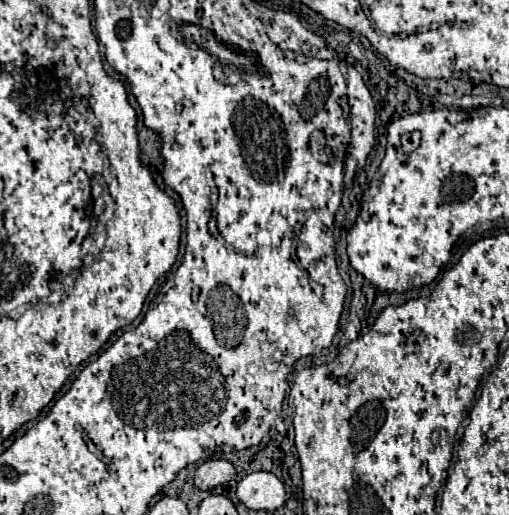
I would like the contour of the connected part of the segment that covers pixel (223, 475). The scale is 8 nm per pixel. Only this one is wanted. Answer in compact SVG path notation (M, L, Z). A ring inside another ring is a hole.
M211 459L211 461L205 461L197 467L195 487L209 491L217 485L223 485L223 483L235 479L235 475L237 475L237 471L235 471L233 463L229 463L227 459Z

